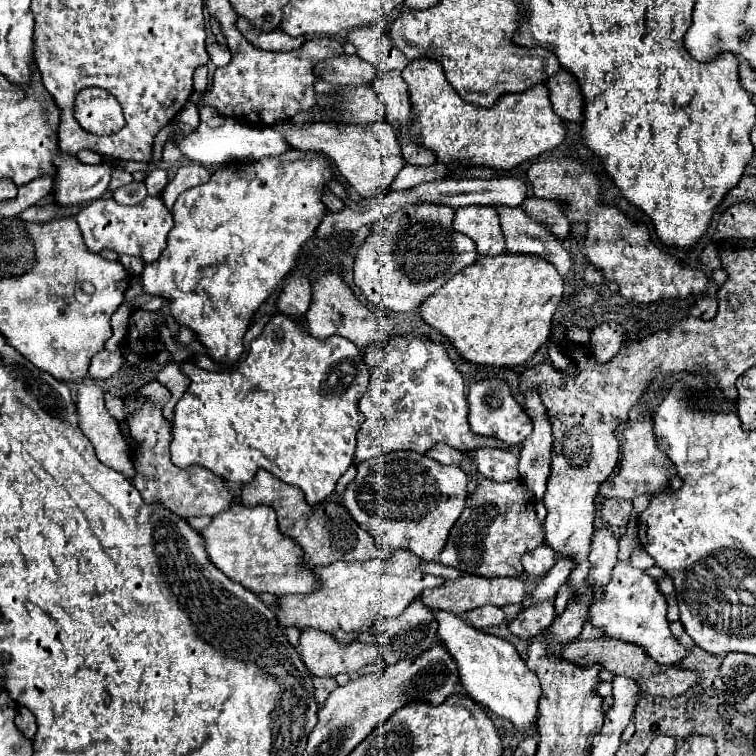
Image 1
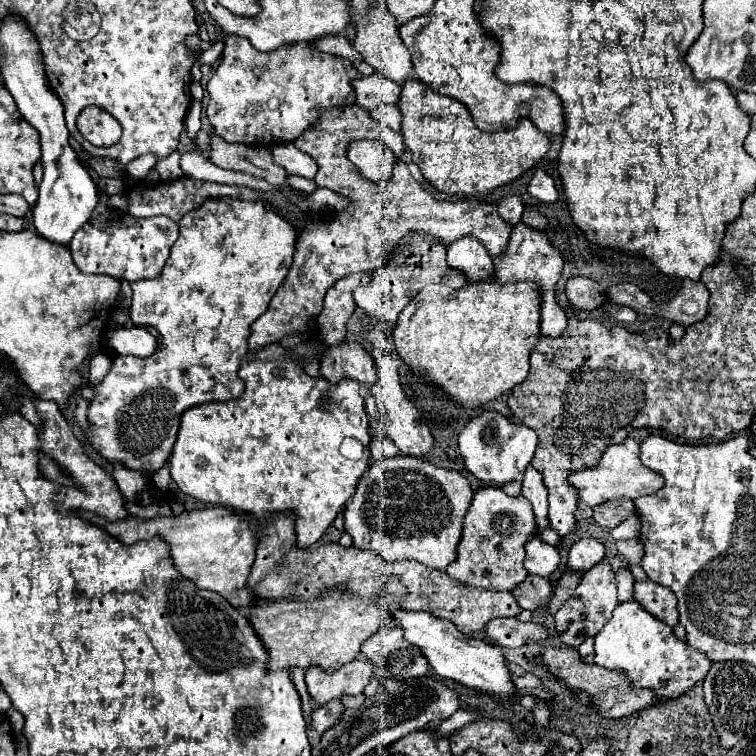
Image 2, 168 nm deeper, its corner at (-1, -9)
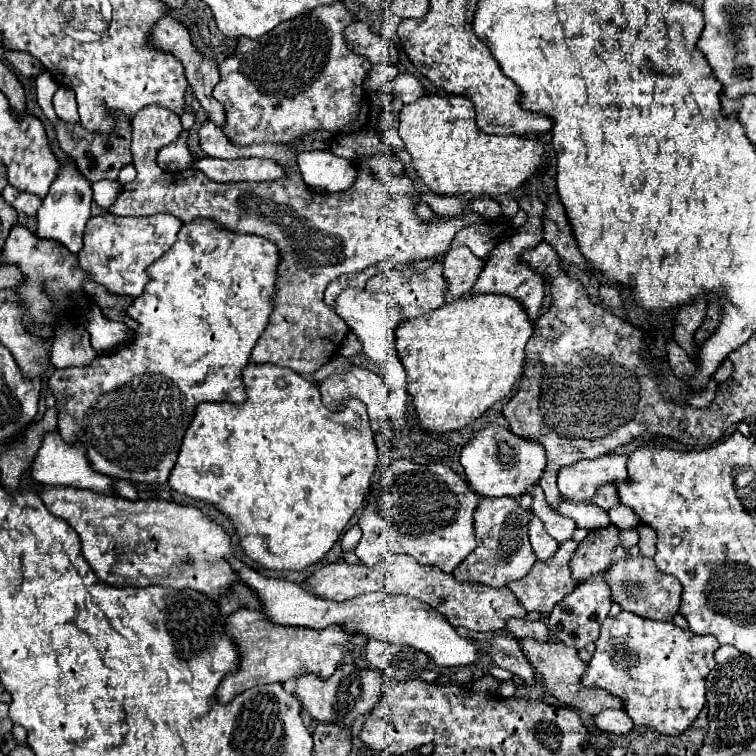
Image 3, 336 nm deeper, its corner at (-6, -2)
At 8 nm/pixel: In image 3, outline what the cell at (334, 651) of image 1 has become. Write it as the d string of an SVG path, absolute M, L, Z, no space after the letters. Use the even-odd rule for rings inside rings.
M342 664L328 680L320 680L318 676L300 676L294 694L314 720L350 726L358 716L366 714L378 702L380 688L382 678L376 670L362 670L350 664Z

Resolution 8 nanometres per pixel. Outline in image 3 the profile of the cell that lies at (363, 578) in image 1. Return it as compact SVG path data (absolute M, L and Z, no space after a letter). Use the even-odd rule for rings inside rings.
M240 608L238 612L228 616L226 632L240 646L242 662L238 672L228 674L216 692L216 698L224 704L230 702L232 696L238 696L248 688L286 682L288 678L308 672L318 674L320 678L330 678L342 658L352 650L348 648L352 644L352 636L348 636L348 632L340 632L340 628L322 628L320 632L316 632L314 628L280 628L280 624L272 624L270 620L264 620L264 614L252 612L248 608Z

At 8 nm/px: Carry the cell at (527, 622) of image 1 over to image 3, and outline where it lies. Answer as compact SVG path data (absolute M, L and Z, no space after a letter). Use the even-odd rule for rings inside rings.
M616 526L588 532L570 560L570 572L574 580L586 580L594 574L602 574L616 560L628 556L628 552L618 544L616 532Z

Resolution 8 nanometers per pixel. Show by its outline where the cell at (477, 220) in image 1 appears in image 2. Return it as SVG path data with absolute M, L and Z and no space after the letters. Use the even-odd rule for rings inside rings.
M463 237L447 247L447 265L461 271L467 283L491 279L491 255L475 237Z

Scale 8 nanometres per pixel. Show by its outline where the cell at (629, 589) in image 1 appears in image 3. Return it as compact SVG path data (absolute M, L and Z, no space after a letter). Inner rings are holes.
M622 610L614 618L606 618L596 640L596 652L582 676L584 686L600 686L624 700L624 710L634 720L634 728L646 726L662 734L682 734L698 716L706 702L706 676L714 668L714 652L718 650L714 636L696 636L690 630L676 628L672 622L654 622L634 612Z

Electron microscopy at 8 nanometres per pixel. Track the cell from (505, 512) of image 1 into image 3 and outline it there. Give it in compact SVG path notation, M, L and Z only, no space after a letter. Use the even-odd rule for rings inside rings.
M500 496L496 500L480 498L474 514L476 548L466 556L462 564L454 568L454 578L460 582L478 582L492 588L502 588L508 582L524 578L536 562L536 556L528 542L528 524L532 510L524 510L512 496Z

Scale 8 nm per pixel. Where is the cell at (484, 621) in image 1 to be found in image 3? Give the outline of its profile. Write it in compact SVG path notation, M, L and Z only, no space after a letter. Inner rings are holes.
M512 618L506 622L506 630L510 632L512 638L524 640L524 638L536 638L536 640L548 640L548 626L546 620L528 620L528 618Z

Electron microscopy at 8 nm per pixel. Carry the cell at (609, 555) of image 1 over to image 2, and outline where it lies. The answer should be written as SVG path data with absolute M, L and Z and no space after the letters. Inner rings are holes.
M607 559L603 563L597 563L595 567L591 567L583 581L577 585L577 589L573 591L571 599L567 599L567 603L563 603L563 607L553 615L555 619L555 633L559 635L559 639L569 645L569 647L579 647L585 639L595 637L603 625L611 619L613 609L619 605L617 601L617 585L615 585L615 575L607 563Z

